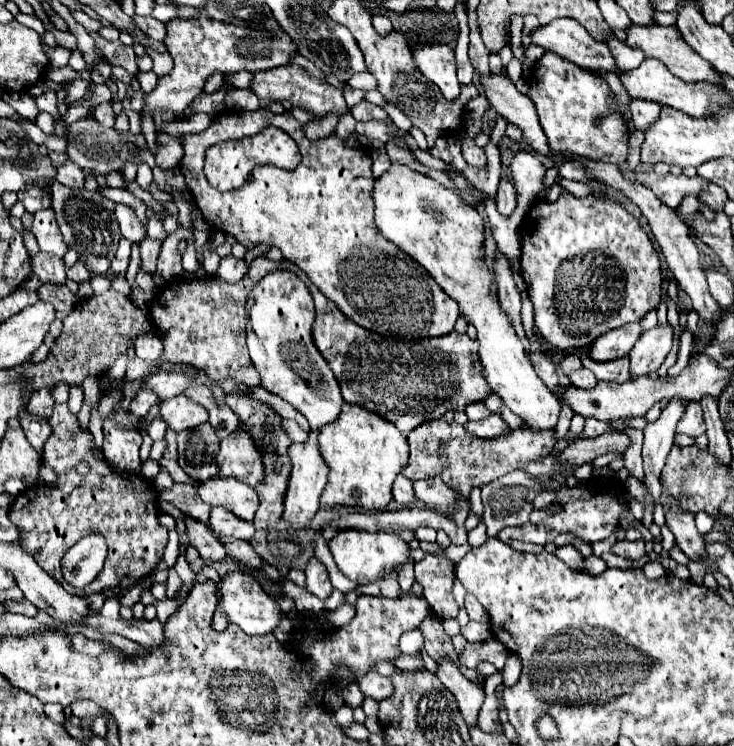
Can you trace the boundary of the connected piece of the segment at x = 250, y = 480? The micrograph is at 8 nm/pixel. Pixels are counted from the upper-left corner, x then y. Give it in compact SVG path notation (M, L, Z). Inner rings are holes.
M241 426L233 438L221 440L221 450L215 460L219 466L217 476L237 478L249 486L257 486L263 480L261 454L245 432L245 426Z

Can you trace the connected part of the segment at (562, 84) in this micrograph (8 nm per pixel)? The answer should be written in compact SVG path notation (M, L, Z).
M547 52L535 64L527 96L537 108L539 122L553 150L565 150L597 162L621 166L627 158L627 126L619 114L609 112L607 92L609 86L603 78Z

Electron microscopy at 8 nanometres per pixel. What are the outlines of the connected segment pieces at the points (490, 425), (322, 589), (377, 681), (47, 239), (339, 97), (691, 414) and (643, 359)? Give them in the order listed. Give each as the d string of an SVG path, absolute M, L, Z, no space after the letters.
M491 414L479 422L465 422L465 430L469 430L471 436L477 438L497 438L503 432L507 432L507 424L503 422L503 418L499 414Z
M311 558L307 562L305 574L307 574L307 590L311 594L315 594L321 600L331 596L333 586L331 586L331 580L329 580L329 574L327 574L327 568L323 566L323 562L319 562L317 558Z
M367 672L357 684L359 684L359 690L363 692L363 696L375 698L375 700L387 698L391 694L391 690L393 690L391 680L381 676L381 674L375 674L375 672Z
M39 210L39 214L35 214L31 232L33 232L41 252L49 252L49 254L55 254L61 258L65 256L67 244L63 242L63 236L59 234L59 226L55 222L53 210Z
M279 66L275 70L263 70L263 72L255 72L253 80L251 80L251 92L259 98L259 100L267 100L267 102L283 102L289 100L295 108L303 108L309 110L319 118L323 118L325 114L337 114L343 116L347 112L347 104L343 100L343 92L339 88L329 86L325 80L319 80L311 74L307 74L307 70L303 70L301 66Z
M687 402L687 410L685 410L683 418L677 424L677 432L679 434L689 434L693 438L697 438L697 436L701 436L705 432L703 412L701 412L699 402Z
M669 324L655 326L653 330L645 332L637 340L633 350L629 352L629 356L631 356L631 380L655 372L663 364L665 356L669 354L671 344L673 344L673 328Z

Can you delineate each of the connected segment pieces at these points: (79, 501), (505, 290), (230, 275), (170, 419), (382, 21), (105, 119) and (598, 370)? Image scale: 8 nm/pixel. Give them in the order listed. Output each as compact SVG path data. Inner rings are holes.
M57 404L49 424L53 428L51 438L45 442L43 464L57 472L57 486L31 488L17 496L9 508L11 522L21 532L21 546L35 558L35 562L53 576L69 594L95 594L107 588L127 590L139 580L153 574L163 550L169 542L167 528L157 522L157 490L139 474L115 472L105 462L95 458L91 444L93 436L79 428L79 420L69 412L67 404ZM79 462L89 464L87 478L79 476L75 466ZM87 534L103 534L109 554L103 572L85 590L73 588L61 574L63 554Z
M497 250L495 254L495 278L497 278L497 294L499 294L499 300L505 308L507 314L511 314L511 322L517 330L517 336L527 342L525 334L523 334L523 326L521 326L521 296L519 296L519 290L517 290L517 284L513 280L513 274L511 274L511 268L509 268L509 262L507 262L507 256L503 252Z
M225 256L221 260L221 266L219 266L219 272L217 276L225 282L239 282L249 270L249 264L245 260L237 260L233 256Z
M183 394L163 400L159 406L159 414L165 420L167 428L171 428L175 432L195 428L195 426L207 422L207 418L209 418L207 410L201 404L193 402L191 398L183 396Z
M377 12L377 14L373 16L373 28L375 28L375 32L377 32L379 36L387 36L387 34L393 32L393 26L391 26L389 16L385 16L383 12Z
M111 102L99 104L99 106L93 110L93 114L95 114L95 120L97 120L101 126L113 128L113 124L115 124L115 112L113 112L113 108L111 108Z
M583 352L581 362L585 368L589 368L597 376L597 380L603 380L603 382L627 382L629 380L629 358L617 358L611 362L595 362Z

